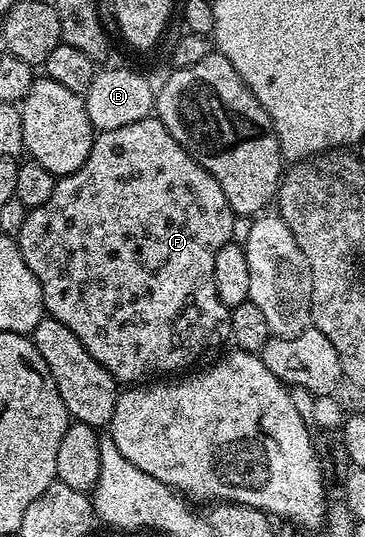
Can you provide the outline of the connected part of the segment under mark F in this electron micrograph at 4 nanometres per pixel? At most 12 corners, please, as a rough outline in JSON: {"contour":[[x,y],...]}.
{"contour":[[151,116],[16,235],[122,384],[231,341],[220,184]]}

